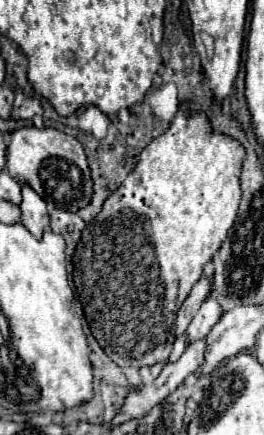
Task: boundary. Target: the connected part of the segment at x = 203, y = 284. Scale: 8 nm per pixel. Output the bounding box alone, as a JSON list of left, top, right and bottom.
[175,276,211,336]

